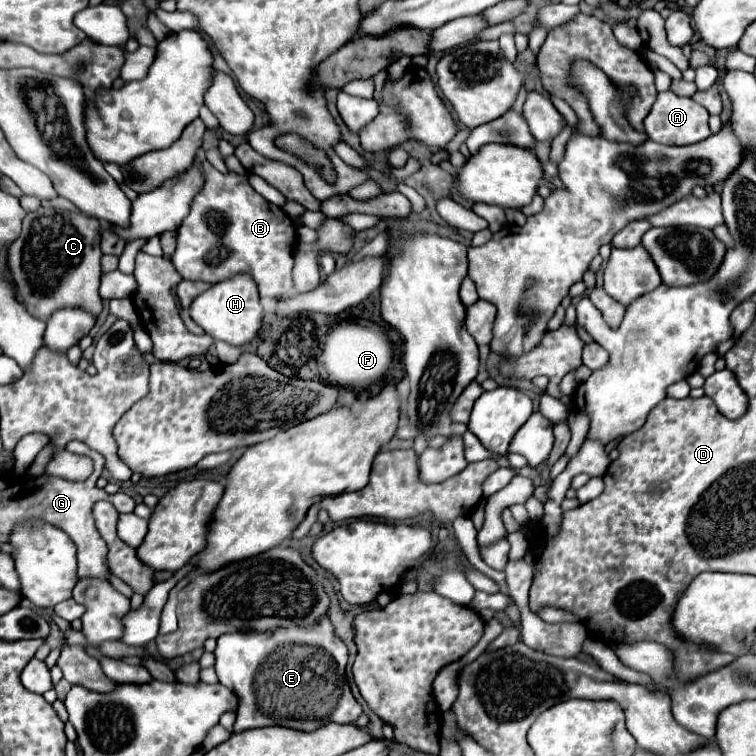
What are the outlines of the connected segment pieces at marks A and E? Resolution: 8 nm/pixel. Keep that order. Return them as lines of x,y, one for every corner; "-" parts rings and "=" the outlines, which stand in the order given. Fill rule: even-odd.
671,89
657,95
657,101
649,115
645,117
645,131
651,141
663,145
693,145
711,135
709,129
709,111
705,111
699,103
689,97
679,97
=
321,615
309,625
273,627
269,631
235,631
217,639
215,671
219,683
233,689
239,697
235,731
247,731
257,727
289,727
297,731
315,731
327,723
353,723
361,715
361,705
355,701
347,683
347,647
337,637
333,623
327,615

